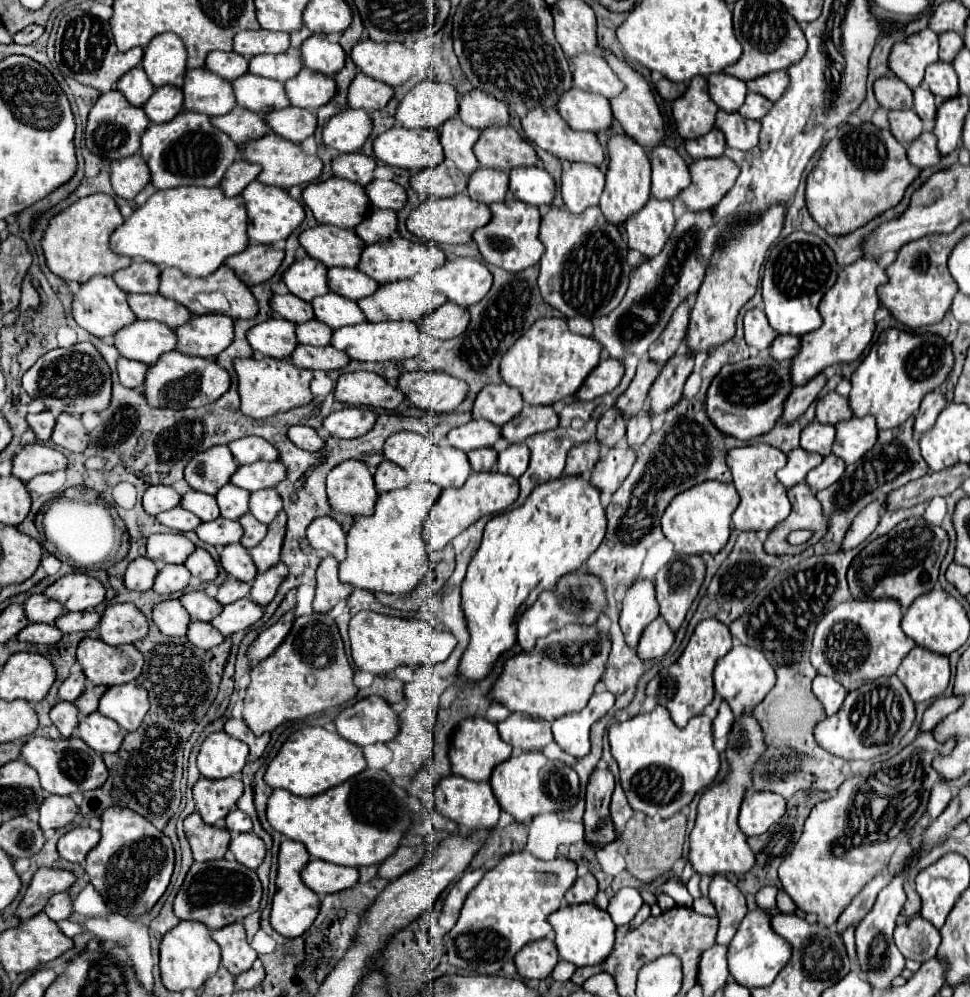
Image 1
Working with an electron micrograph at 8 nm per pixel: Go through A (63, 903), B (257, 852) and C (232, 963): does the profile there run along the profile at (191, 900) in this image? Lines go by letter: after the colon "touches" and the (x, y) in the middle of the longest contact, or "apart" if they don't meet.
A: apart
B: touches (242, 864)
C: touches (224, 925)

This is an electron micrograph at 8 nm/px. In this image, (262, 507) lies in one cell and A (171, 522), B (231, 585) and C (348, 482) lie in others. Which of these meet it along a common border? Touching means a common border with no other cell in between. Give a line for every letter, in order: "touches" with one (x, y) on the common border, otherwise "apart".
A: apart
B: apart
C: apart

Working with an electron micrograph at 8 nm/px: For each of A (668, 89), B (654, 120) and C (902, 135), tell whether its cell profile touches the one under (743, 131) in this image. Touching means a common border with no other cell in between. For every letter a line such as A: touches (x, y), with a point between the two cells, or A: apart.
A: apart
B: apart
C: apart

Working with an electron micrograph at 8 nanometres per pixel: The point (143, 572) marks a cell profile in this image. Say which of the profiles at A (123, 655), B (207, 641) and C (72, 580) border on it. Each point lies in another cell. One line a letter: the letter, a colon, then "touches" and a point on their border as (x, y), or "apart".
A: apart
B: apart
C: apart

